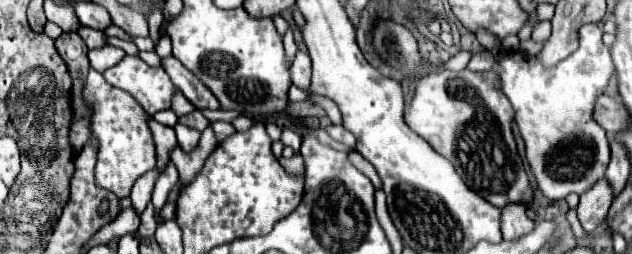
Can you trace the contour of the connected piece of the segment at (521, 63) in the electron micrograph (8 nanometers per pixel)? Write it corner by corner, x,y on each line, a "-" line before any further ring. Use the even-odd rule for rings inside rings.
583,25
579,29
579,47
567,59
559,61
555,67
545,67
539,57
531,57
519,51
507,51
503,59
493,65
493,73
501,81
505,97
511,101
515,111
515,123
525,141
525,155
531,167
531,173
537,181
537,189
547,199
565,199
569,193
581,195
595,181
605,175
609,165
609,143
605,129
593,119
597,99
607,91
609,79
613,75
613,63
609,49
601,41
601,29
597,25

